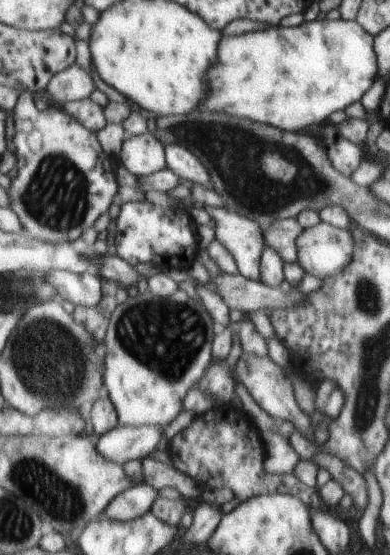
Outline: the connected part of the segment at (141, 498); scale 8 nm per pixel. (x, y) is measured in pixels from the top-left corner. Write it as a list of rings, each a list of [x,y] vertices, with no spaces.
[[[142,482],[118,495],[105,515],[114,521],[132,521],[148,512],[156,498],[157,490]]]

